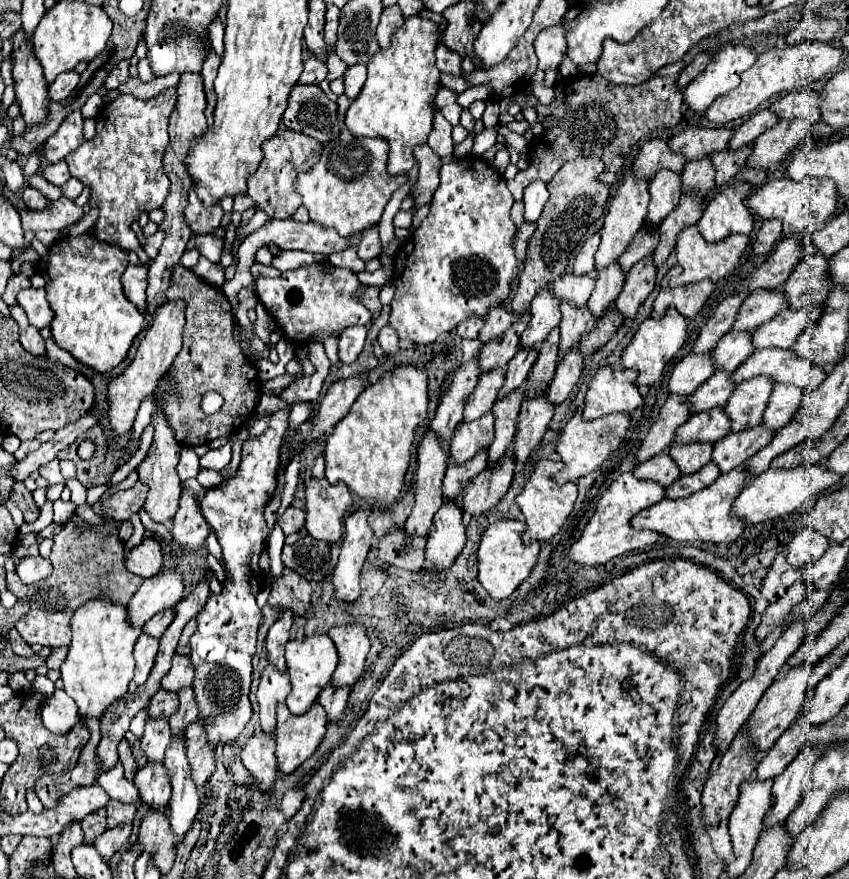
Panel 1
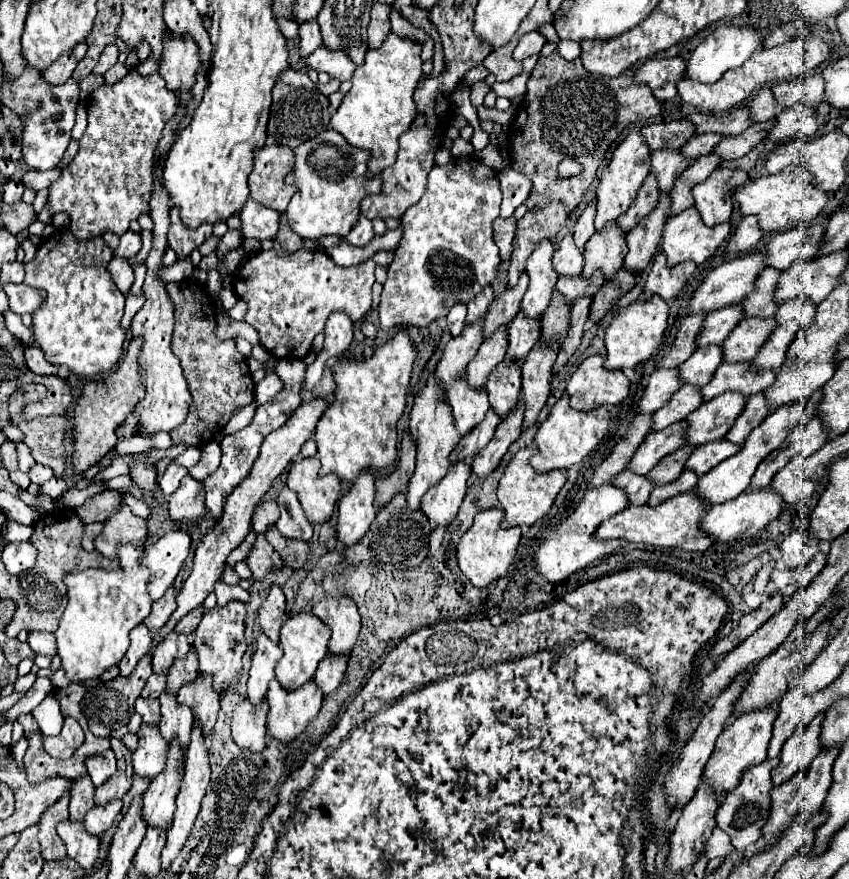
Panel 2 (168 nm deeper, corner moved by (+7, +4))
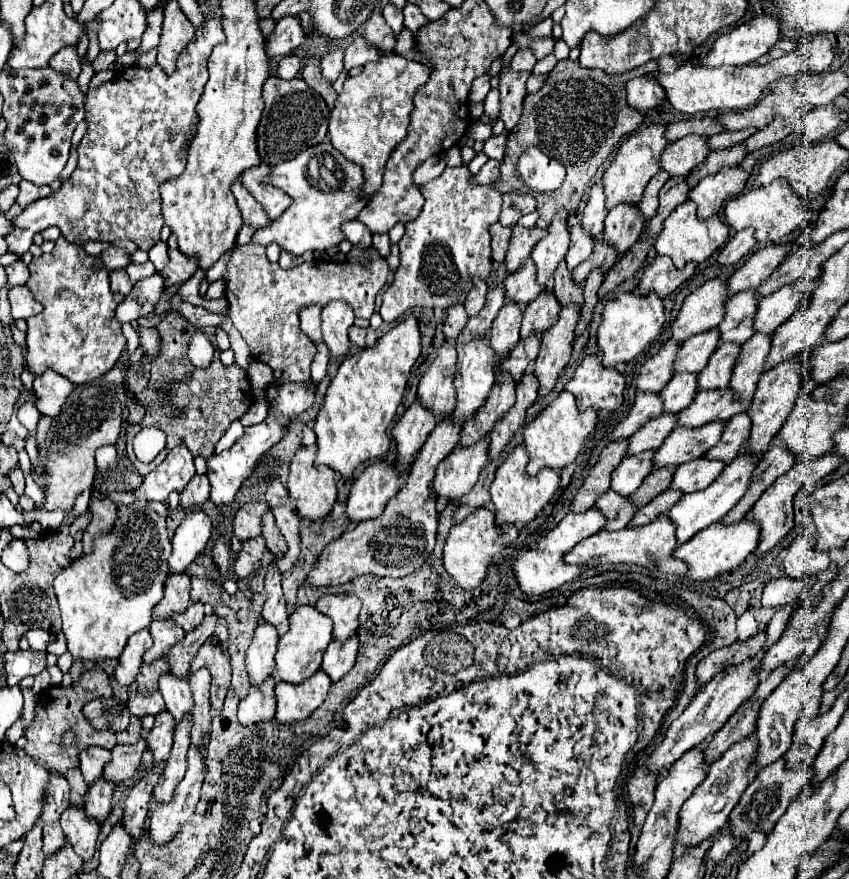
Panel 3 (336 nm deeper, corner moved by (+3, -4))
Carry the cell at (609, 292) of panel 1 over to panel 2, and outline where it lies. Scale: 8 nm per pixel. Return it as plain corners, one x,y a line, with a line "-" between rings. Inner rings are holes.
610,222
606,230
596,232
584,248
584,276
590,278
594,270
602,270
606,278
612,278
624,264
626,256
626,234
616,222

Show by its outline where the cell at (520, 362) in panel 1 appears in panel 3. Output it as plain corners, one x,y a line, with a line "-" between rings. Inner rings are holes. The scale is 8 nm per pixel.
540,294
534,302
530,302
524,310
524,320
520,328
520,336
528,338
530,334
544,334
558,320
558,300
554,294

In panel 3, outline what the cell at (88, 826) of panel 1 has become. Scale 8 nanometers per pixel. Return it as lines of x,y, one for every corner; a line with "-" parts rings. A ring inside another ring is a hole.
78,768
70,770
70,774
66,774
66,780
68,780
68,784
70,784
70,804
82,808
90,786
86,784
86,780
82,778
82,772
80,772

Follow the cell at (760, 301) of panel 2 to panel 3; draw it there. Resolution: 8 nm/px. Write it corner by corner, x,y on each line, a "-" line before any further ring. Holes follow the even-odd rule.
742,290
730,296
726,304
726,318
718,326
722,342
744,344
754,334
754,314
758,310
758,302
760,294
756,290

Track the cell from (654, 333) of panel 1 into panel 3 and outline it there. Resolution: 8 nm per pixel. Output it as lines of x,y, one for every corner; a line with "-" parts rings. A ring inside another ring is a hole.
650,292
648,296
640,294
616,294
602,312
602,324
598,328
598,346
604,354
602,364
606,368
616,364
628,364
642,356
644,350
648,350
660,336
664,326
664,306
656,292

